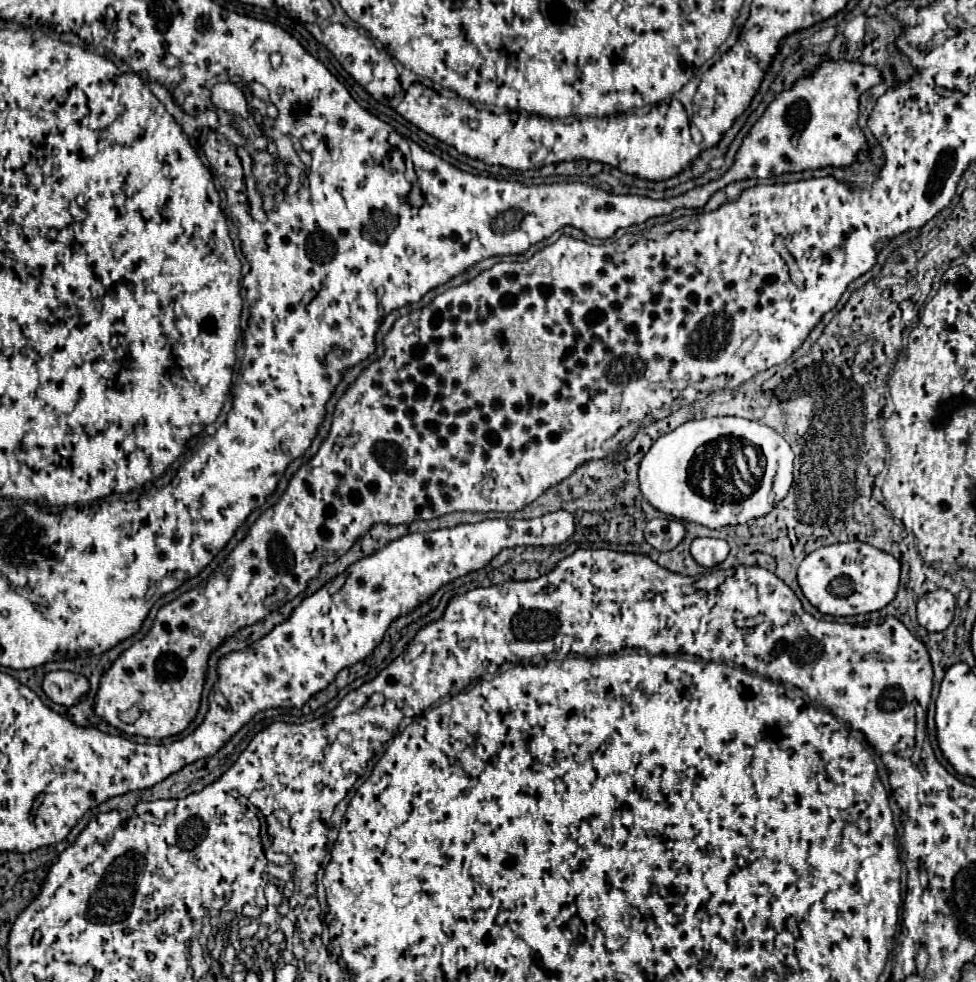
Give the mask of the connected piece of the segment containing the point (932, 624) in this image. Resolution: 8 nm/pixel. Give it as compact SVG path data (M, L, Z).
M946 589L930 591L918 601L918 623L930 633L944 631L952 623L954 605L956 599L950 591Z

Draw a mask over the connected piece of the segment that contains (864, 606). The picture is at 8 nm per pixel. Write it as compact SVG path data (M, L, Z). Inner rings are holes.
M850 541L820 547L806 555L798 567L798 583L806 599L822 613L846 617L872 613L886 607L898 591L900 561L872 545Z

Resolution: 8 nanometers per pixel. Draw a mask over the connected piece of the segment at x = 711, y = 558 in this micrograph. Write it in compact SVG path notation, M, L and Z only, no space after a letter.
M694 539L690 551L700 565L712 567L726 559L728 543L724 539Z

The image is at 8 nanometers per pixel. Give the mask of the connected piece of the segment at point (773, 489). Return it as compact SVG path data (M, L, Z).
M694 419L654 441L640 461L640 491L652 507L674 519L720 529L770 513L792 483L792 459L786 439L758 421Z

